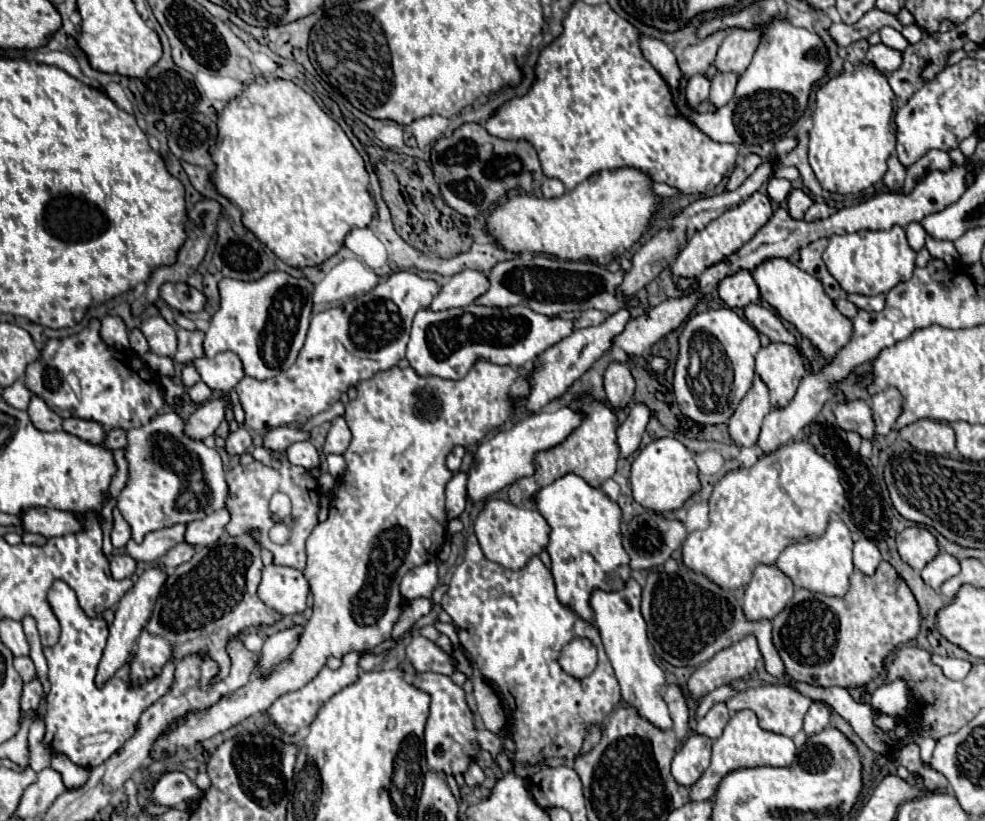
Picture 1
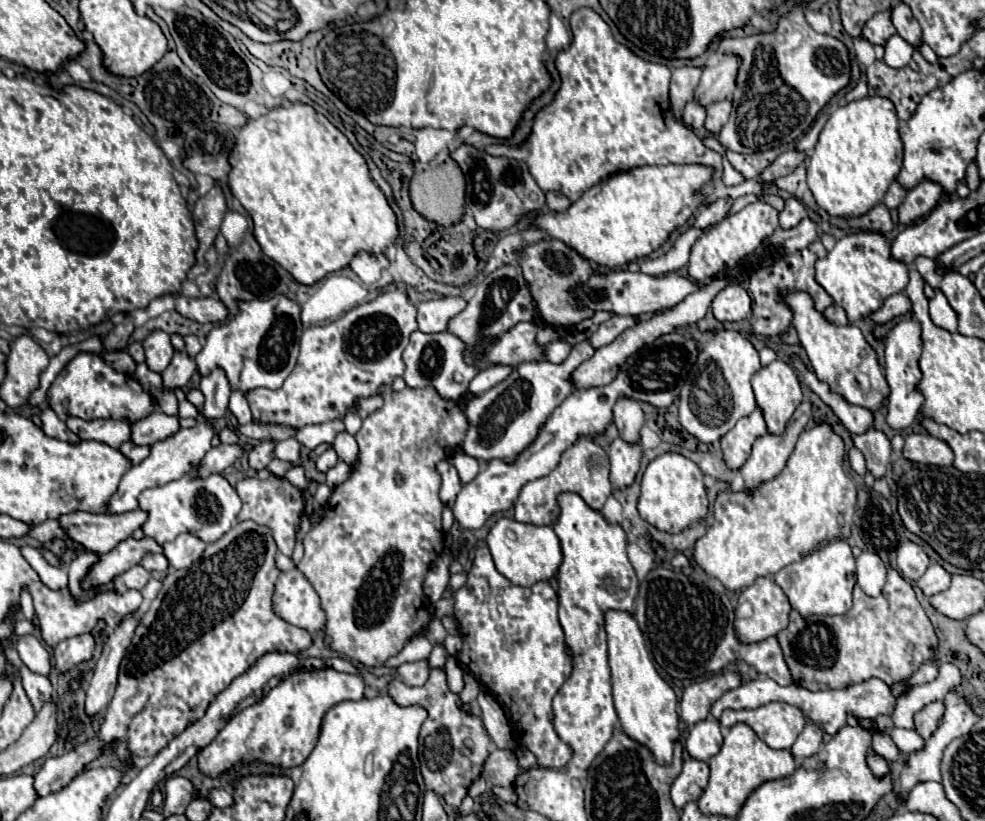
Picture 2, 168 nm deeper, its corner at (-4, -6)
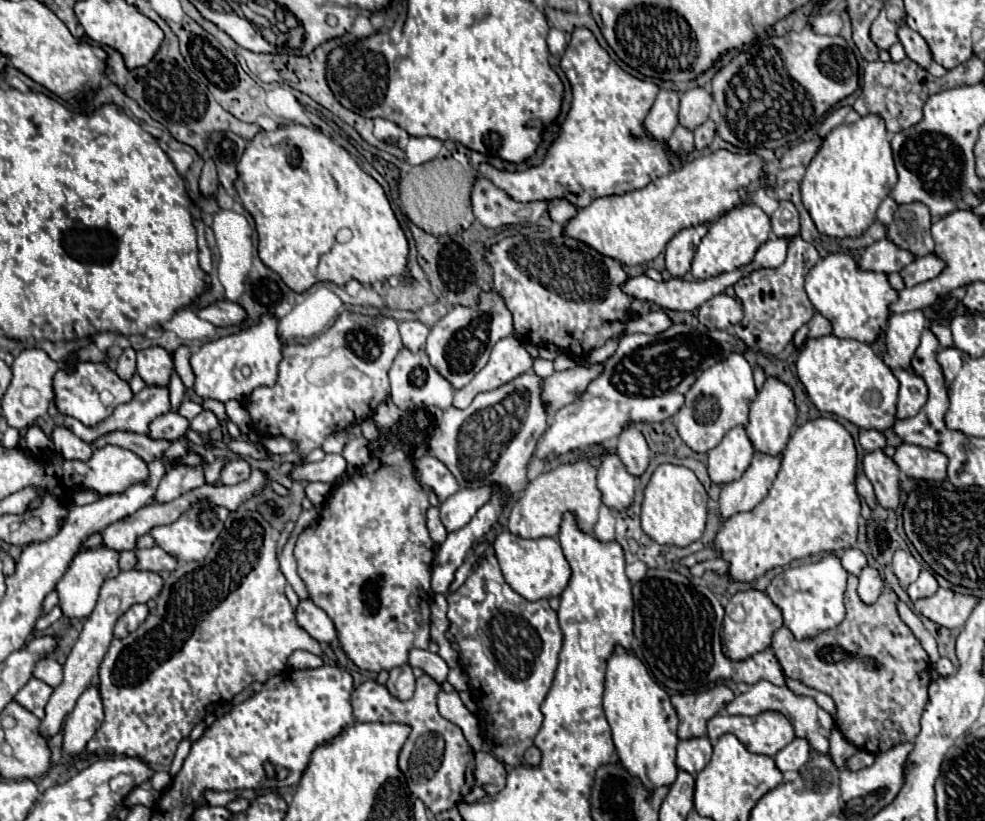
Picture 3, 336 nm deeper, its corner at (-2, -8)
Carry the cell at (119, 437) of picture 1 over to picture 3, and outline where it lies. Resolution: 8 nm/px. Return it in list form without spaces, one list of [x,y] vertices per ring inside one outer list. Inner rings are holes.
[[[164,413],[160,417],[156,417],[150,425],[150,437],[154,439],[168,439],[168,441],[176,441],[178,437],[184,437],[184,433],[188,431],[190,421],[186,417],[182,417],[180,413]]]

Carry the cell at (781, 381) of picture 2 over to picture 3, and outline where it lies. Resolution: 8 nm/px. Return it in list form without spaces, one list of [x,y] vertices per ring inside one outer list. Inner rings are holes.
[[[776,377],[766,379],[762,391],[750,403],[750,423],[746,425],[746,435],[756,451],[764,455],[780,455],[790,439],[790,431],[796,425],[796,405],[794,395],[788,385],[778,381]]]

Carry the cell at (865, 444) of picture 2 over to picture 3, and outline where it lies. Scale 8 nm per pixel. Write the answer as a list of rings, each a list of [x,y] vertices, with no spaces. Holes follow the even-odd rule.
[[[882,451],[866,453],[862,461],[866,477],[872,481],[876,499],[884,509],[896,509],[900,503],[900,471]]]

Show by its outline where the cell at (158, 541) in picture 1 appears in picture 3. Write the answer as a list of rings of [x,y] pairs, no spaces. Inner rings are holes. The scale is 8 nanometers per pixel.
[[[98,547],[98,549],[82,549],[70,569],[66,571],[66,575],[58,581],[56,591],[58,591],[58,605],[62,609],[62,613],[70,619],[84,619],[86,615],[92,613],[92,609],[96,607],[96,599],[100,593],[100,587],[106,579],[116,577],[118,575],[118,551],[114,549],[106,549],[106,547]]]

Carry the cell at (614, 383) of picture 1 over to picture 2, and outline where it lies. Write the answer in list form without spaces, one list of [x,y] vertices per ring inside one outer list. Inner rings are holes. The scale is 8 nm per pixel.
[[[620,397],[614,405],[614,423],[624,441],[630,443],[640,441],[640,429],[644,423],[644,413],[640,403],[636,403],[636,399]]]

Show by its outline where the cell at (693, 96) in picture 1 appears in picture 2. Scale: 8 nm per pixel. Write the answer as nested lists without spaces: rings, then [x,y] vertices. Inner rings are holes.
[[[692,99],[692,101],[686,103],[684,115],[682,115],[682,117],[684,117],[684,123],[686,123],[688,127],[698,129],[698,127],[704,125],[704,119],[706,119],[706,107],[704,107],[700,101]]]

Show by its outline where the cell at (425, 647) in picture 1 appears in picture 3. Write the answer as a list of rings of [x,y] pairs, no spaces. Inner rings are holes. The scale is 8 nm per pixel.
[[[402,665],[402,667],[390,669],[390,677],[386,681],[386,689],[390,689],[390,695],[398,697],[400,701],[406,701],[414,693],[414,683],[416,683],[416,679],[412,675],[412,667],[410,665]]]

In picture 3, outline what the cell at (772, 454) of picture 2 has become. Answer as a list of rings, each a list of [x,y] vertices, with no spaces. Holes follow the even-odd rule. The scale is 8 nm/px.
[[[754,453],[754,459],[746,473],[728,485],[720,487],[720,499],[718,499],[718,513],[720,519],[728,519],[742,511],[752,511],[766,495],[776,479],[776,473],[780,469],[782,457],[770,457],[764,453]]]

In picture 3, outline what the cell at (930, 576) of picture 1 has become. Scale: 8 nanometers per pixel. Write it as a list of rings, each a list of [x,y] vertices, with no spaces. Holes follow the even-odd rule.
[[[922,571],[918,575],[918,579],[914,583],[910,583],[908,589],[906,589],[906,593],[910,595],[912,601],[922,599],[922,597],[930,597],[936,591],[938,591],[938,583],[936,583],[936,579],[934,579],[934,575],[930,571]]]

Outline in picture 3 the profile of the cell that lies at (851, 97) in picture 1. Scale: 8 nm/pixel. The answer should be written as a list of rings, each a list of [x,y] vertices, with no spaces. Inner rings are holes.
[[[878,115],[860,117],[854,125],[834,127],[800,183],[802,203],[816,229],[828,237],[860,237],[876,219],[876,209],[890,195],[898,175],[884,121]]]

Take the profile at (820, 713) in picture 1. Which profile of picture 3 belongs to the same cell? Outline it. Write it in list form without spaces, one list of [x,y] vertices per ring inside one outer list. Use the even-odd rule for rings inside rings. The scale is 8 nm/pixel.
[[[794,739],[790,745],[786,745],[784,749],[780,749],[776,755],[774,755],[774,763],[776,767],[784,773],[784,771],[790,771],[790,769],[800,769],[810,757],[810,745],[808,741],[804,739]]]

